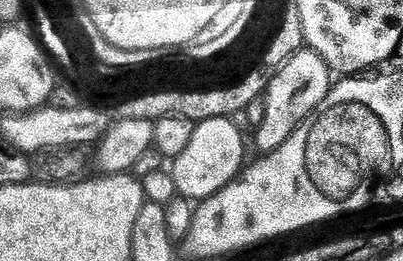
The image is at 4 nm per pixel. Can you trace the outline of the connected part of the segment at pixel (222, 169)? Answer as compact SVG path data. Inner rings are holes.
M233 117L213 118L195 125L188 148L172 160L174 183L181 197L191 200L210 198L242 173L247 161L246 142L234 122L237 121Z

